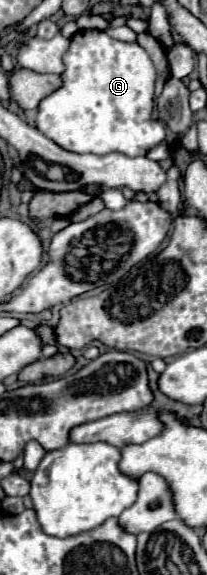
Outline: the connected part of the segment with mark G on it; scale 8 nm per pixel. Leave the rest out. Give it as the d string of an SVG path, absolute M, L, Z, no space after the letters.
M79 30L71 38L71 46L63 56L63 64L63 86L39 102L35 120L37 128L55 144L79 154L121 152L125 156L145 156L151 148L165 140L165 124L151 120L155 68L149 54L137 42L119 42L101 30Z

